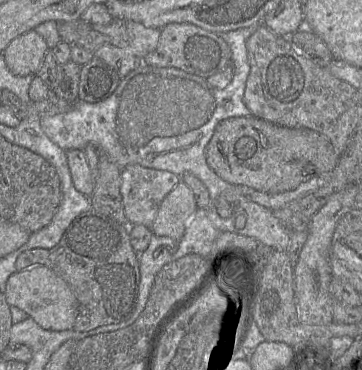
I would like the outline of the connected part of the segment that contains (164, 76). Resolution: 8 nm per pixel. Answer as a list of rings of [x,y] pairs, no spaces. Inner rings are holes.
[[[253,26],[217,34],[229,45],[232,53],[231,64],[234,67],[232,81],[223,89],[212,88],[206,79],[177,68],[158,68],[141,63],[121,79],[116,90],[105,100],[89,103],[77,99],[65,112],[41,116],[41,128],[45,135],[60,148],[83,150],[87,145],[93,145],[121,169],[130,164],[138,164],[147,168],[173,172],[180,177],[185,172],[192,173],[207,187],[210,195],[208,207],[214,208],[221,194],[234,185],[221,179],[208,166],[205,148],[219,122],[231,117],[252,115],[244,104],[244,92],[250,73],[246,42],[257,28],[258,26]]]

